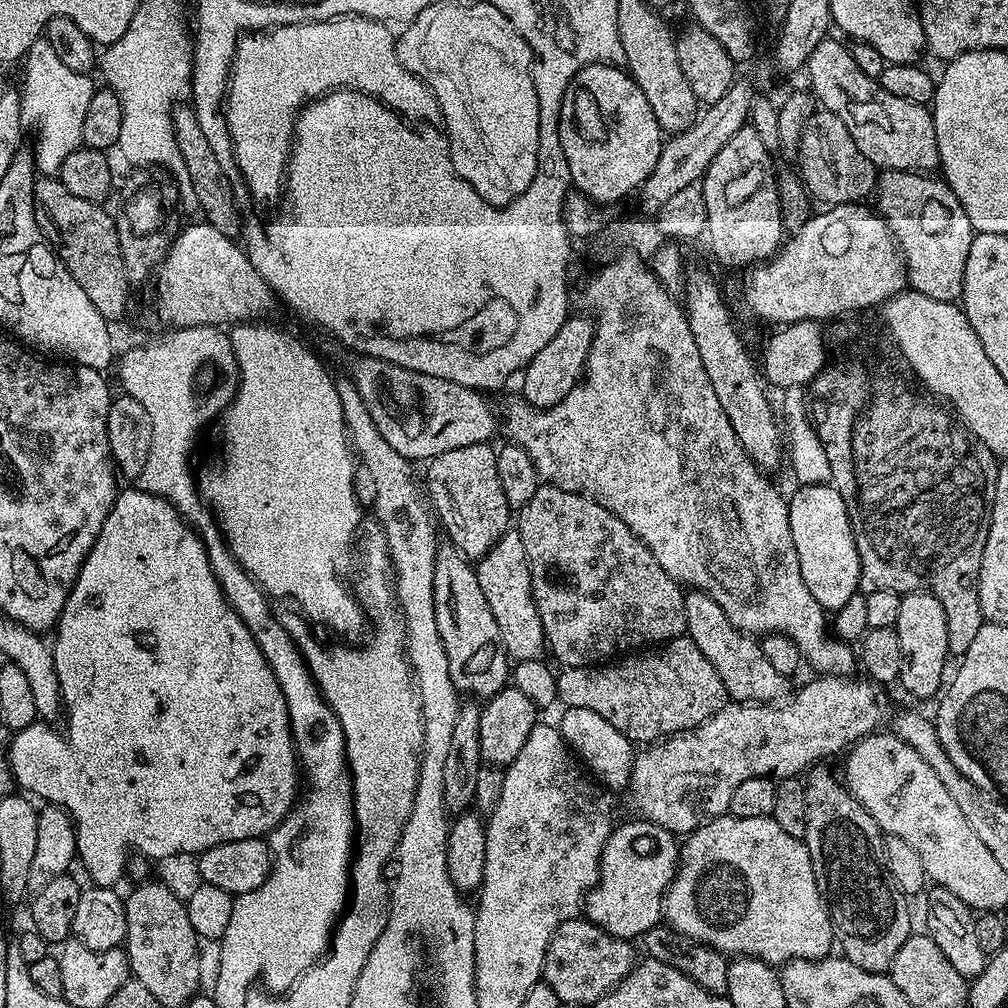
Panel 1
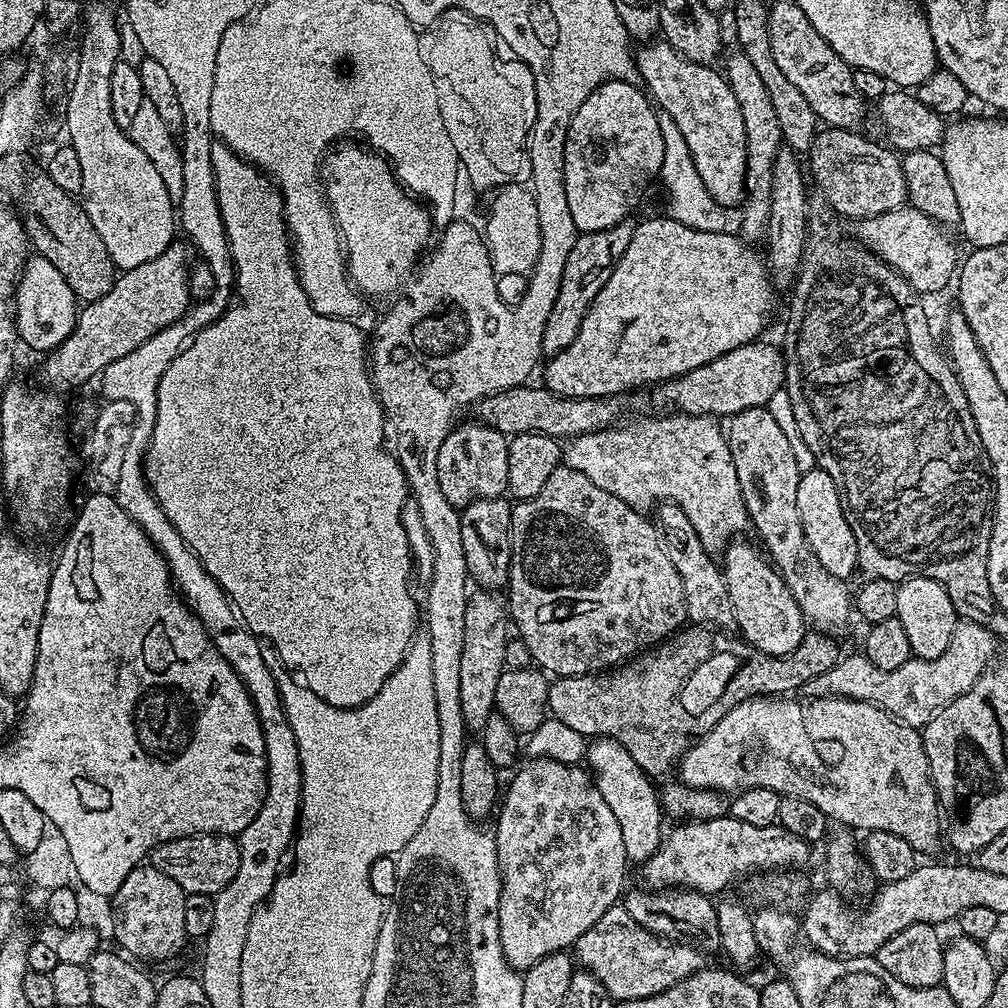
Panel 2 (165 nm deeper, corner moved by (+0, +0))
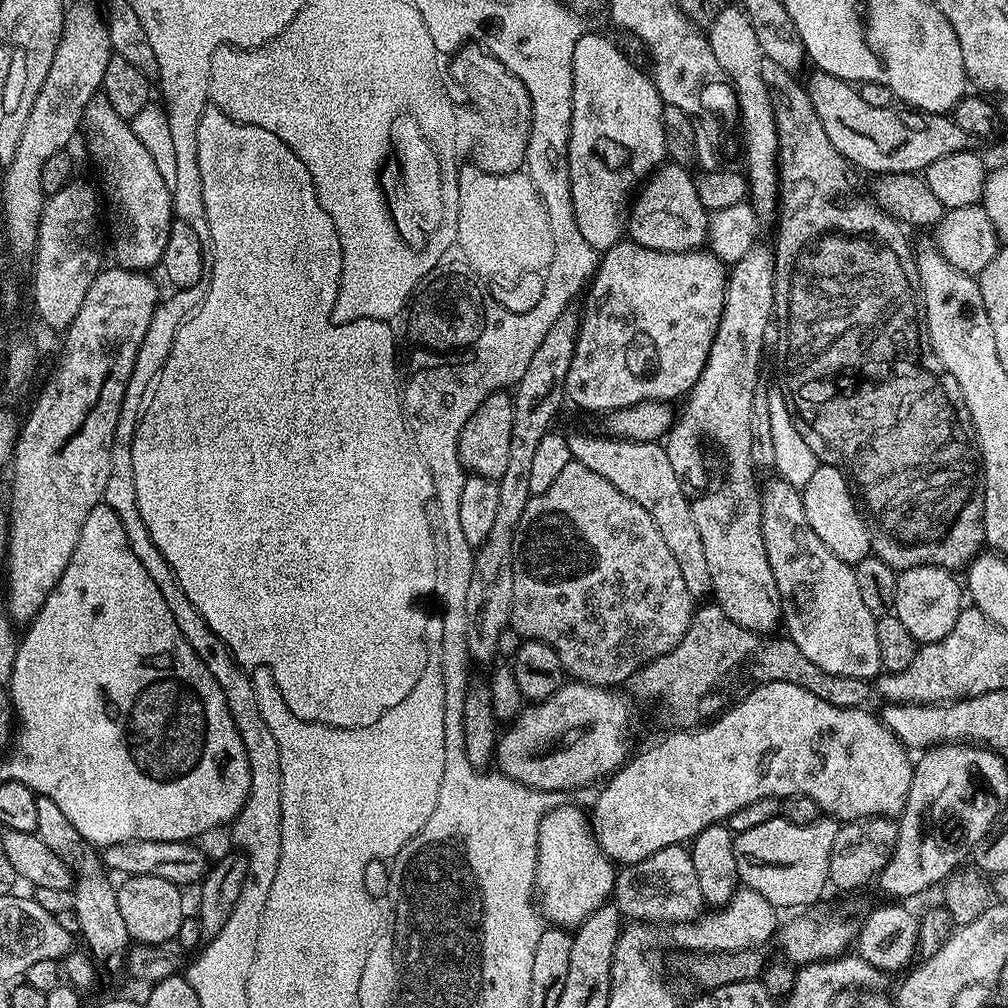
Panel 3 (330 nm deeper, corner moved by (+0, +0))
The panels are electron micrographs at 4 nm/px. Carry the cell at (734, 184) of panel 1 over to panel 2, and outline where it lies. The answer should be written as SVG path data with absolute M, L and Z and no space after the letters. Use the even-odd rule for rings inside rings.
M663 38L641 43L634 55L643 87L658 107L674 118L678 130L682 130L682 138L690 146L694 166L698 166L706 190L726 209L743 205L748 158L746 126L742 126L742 110L738 110L738 98L734 98L727 79L715 67L690 62L690 58L678 54Z

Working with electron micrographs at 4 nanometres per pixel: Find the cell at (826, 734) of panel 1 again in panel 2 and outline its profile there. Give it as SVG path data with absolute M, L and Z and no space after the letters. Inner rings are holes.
M964 620L957 623L954 638L950 638L950 646L946 646L938 658L913 658L898 666L898 670L878 670L878 666L874 666L874 662L862 654L841 655L833 668L826 670L826 674L818 674L818 678L807 681L807 695L812 698L841 696L844 700L861 700L880 708L903 724L909 724L917 730L923 729L946 705L966 694L966 690L978 682L980 675L988 671L993 663L992 655L996 652L992 630L972 620Z

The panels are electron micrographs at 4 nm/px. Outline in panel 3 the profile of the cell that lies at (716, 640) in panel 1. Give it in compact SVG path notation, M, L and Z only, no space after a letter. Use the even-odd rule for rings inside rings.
M569 431L567 438L572 458L582 466L594 470L594 474L602 474L602 478L606 478L611 484L618 486L618 490L622 490L622 494L626 494L626 498L638 502L648 511L650 518L654 518L658 530L662 530L662 539L666 542L666 547L673 552L674 559L678 562L682 578L686 581L686 590L690 590L690 594L694 598L700 598L703 592L707 593L712 587L710 566L706 562L706 554L702 547L702 534L698 534L698 526L694 526L692 501L680 476L674 470L674 466L670 466L667 447L654 440L626 440L618 435L603 435L595 436L592 432Z

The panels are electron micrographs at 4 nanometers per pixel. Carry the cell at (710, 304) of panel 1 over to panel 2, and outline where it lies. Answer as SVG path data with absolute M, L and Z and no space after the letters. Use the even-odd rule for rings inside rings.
M767 407L747 408L727 421L726 435L734 470L738 474L738 486L746 502L748 519L751 527L753 529L756 527L756 532L760 535L759 543L763 551L770 557L776 571L786 582L794 602L798 602L802 610L805 621L811 627L813 624L820 632L842 631L848 624L848 615L850 617L853 615L854 600L850 595L850 588L848 592L847 586L844 585L847 583L825 570L822 562L818 562L814 550L810 550L806 542L806 534L802 530L802 514L798 514L798 482L802 473L798 462L794 462L794 450L790 450L790 441L786 439L782 426L774 422L774 414L770 414Z

